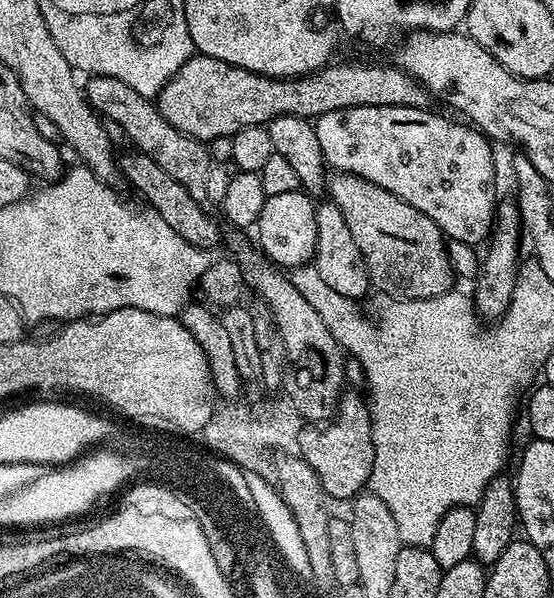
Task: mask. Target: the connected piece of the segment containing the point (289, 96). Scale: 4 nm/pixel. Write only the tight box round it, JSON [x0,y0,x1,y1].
[156,55,431,143]

